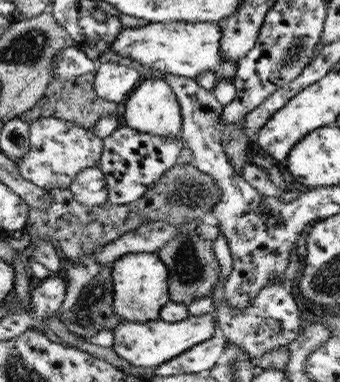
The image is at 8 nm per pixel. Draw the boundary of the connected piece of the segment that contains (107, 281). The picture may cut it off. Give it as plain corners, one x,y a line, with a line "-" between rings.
112,264
100,271
94,281
86,285
71,311
59,313
62,324
70,332
81,337
95,336
100,330
112,330
117,324
124,322
114,312
112,281

